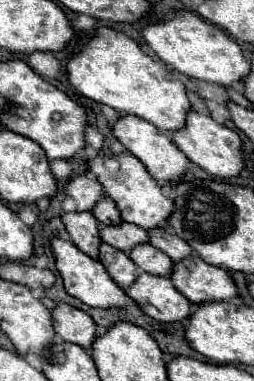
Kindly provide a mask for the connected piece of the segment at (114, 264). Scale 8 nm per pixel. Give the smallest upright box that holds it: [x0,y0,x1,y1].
[99,243,137,289]

